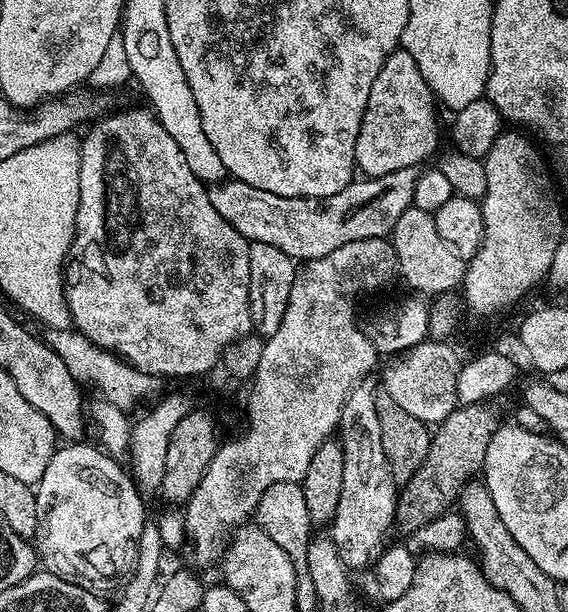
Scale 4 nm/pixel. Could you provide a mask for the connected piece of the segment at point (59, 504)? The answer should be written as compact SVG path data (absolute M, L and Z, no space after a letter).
M68 442L63 446L57 447L54 455L50 458L50 466L46 466L46 474L42 474L39 484L35 485L36 501L38 502L38 514L40 515L40 526L38 529L38 556L42 561L43 567L55 576L61 576L63 580L69 580L72 584L82 586L88 592L105 594L104 592L115 593L123 588L135 570L135 560L138 558L139 535L142 534L143 522L146 517L144 511L145 497L141 495L132 481L132 477L122 467L119 468L117 461L109 456L107 452L101 450L95 443L89 442Z

